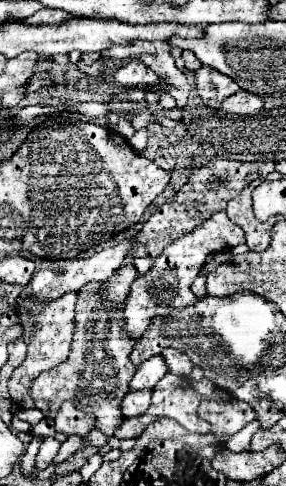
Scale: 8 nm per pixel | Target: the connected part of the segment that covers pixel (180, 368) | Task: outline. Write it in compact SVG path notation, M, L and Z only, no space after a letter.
M166 347L166 349L162 351L162 357L166 359L170 373L180 375L180 377L188 377L188 375L190 375L190 371L192 371L192 361L186 357L184 351Z

